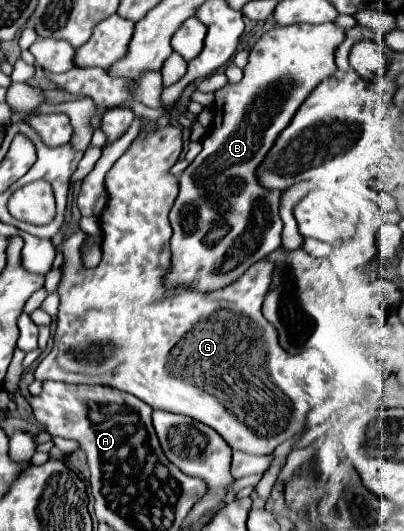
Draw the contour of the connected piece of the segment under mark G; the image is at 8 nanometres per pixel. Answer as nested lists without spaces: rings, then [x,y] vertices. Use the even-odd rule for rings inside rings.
[[[142,118],[142,128],[140,134],[134,138],[134,142],[130,144],[130,148],[114,162],[114,166],[108,170],[104,186],[106,186],[106,194],[108,194],[108,208],[100,214],[98,222],[102,228],[102,260],[96,268],[84,268],[82,260],[80,260],[80,244],[84,240],[84,232],[78,230],[74,232],[70,238],[66,238],[62,244],[58,244],[56,248],[62,252],[64,262],[62,262],[62,278],[58,282],[56,294],[60,296],[60,308],[58,308],[58,328],[56,328],[56,336],[54,336],[54,350],[52,354],[48,354],[36,368],[36,380],[58,380],[58,382],[74,382],[74,384],[104,384],[104,386],[112,386],[116,390],[124,390],[128,394],[134,394],[136,398],[144,400],[148,406],[152,406],[154,410],[168,410],[174,414],[184,414],[190,416],[210,428],[214,428],[232,450],[242,450],[248,454],[272,454],[276,446],[280,446],[282,442],[290,440],[292,436],[300,434],[306,428],[306,414],[318,404],[324,402],[328,398],[328,390],[326,390],[326,362],[320,360],[316,350],[306,350],[302,354],[288,354],[284,352],[284,348],[280,348],[278,344],[278,332],[276,328],[262,316],[262,300],[270,288],[272,282],[272,274],[274,274],[274,264],[270,260],[258,260],[256,264],[252,264],[252,268],[248,268],[248,272],[244,272],[244,276],[240,276],[240,280],[234,280],[228,288],[220,288],[216,292],[196,292],[194,288],[166,288],[164,286],[164,276],[170,268],[170,236],[172,236],[172,228],[168,222],[168,212],[178,196],[178,178],[170,174],[170,168],[176,164],[178,156],[182,152],[182,130],[178,126],[158,126],[154,120],[150,118]]]

